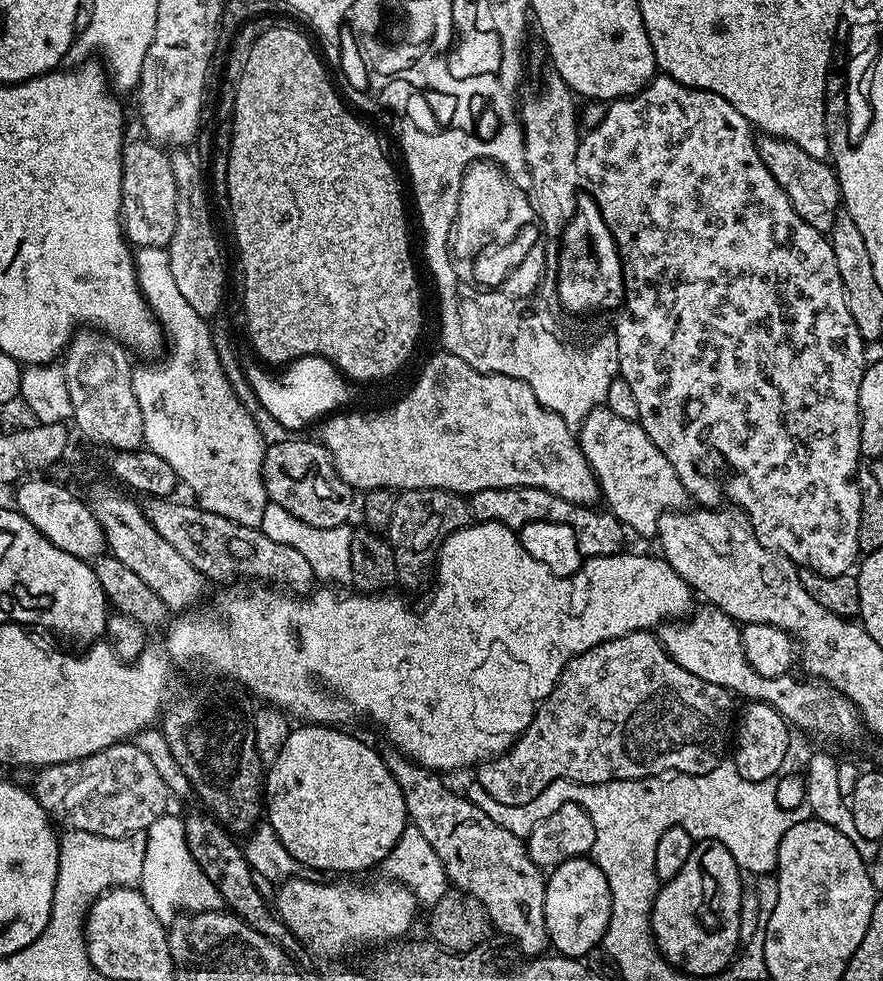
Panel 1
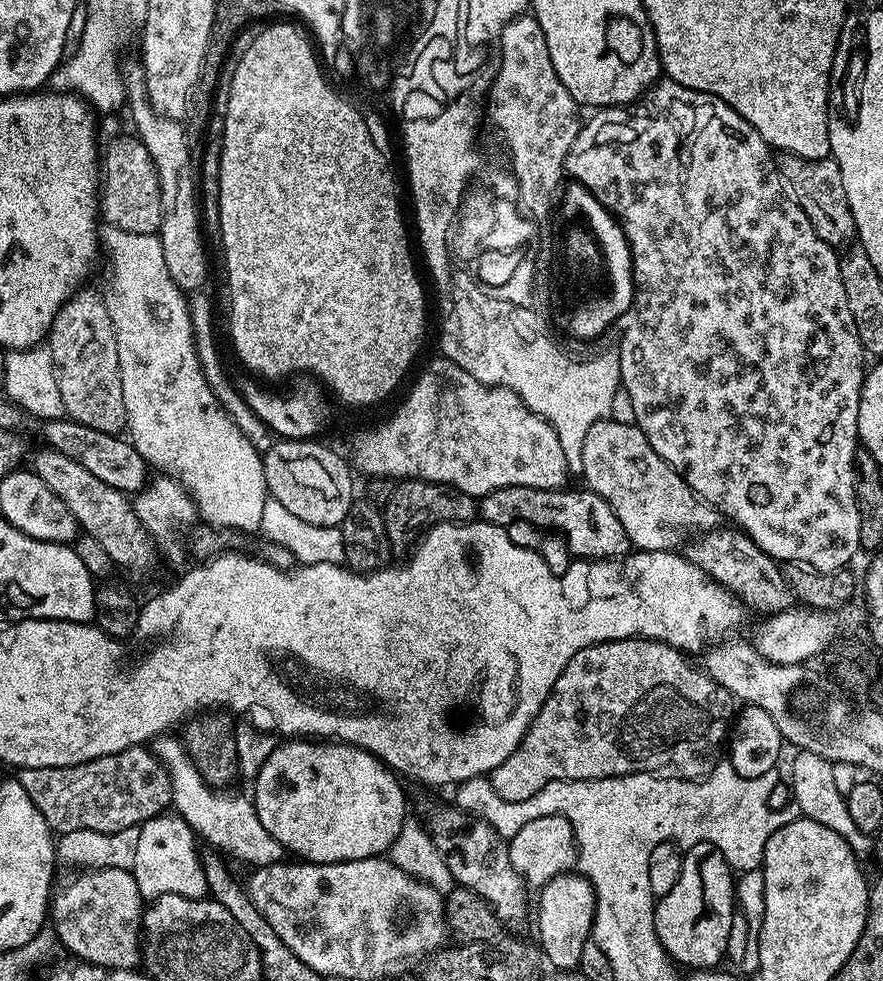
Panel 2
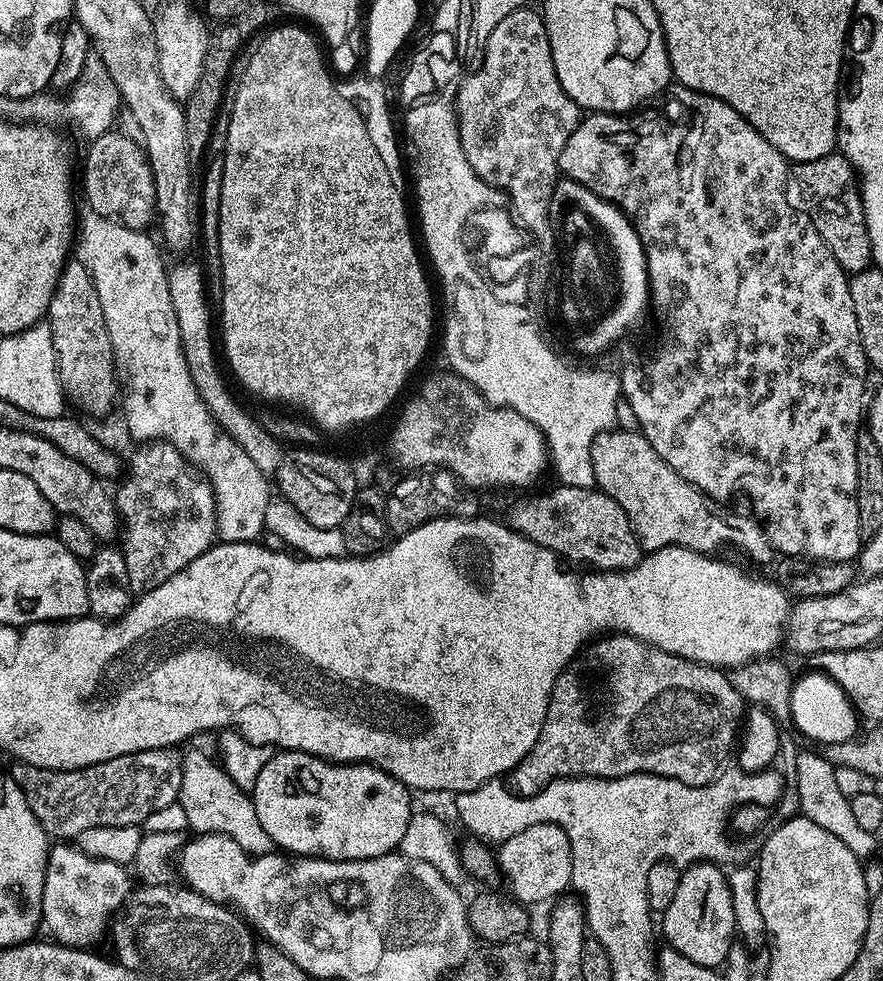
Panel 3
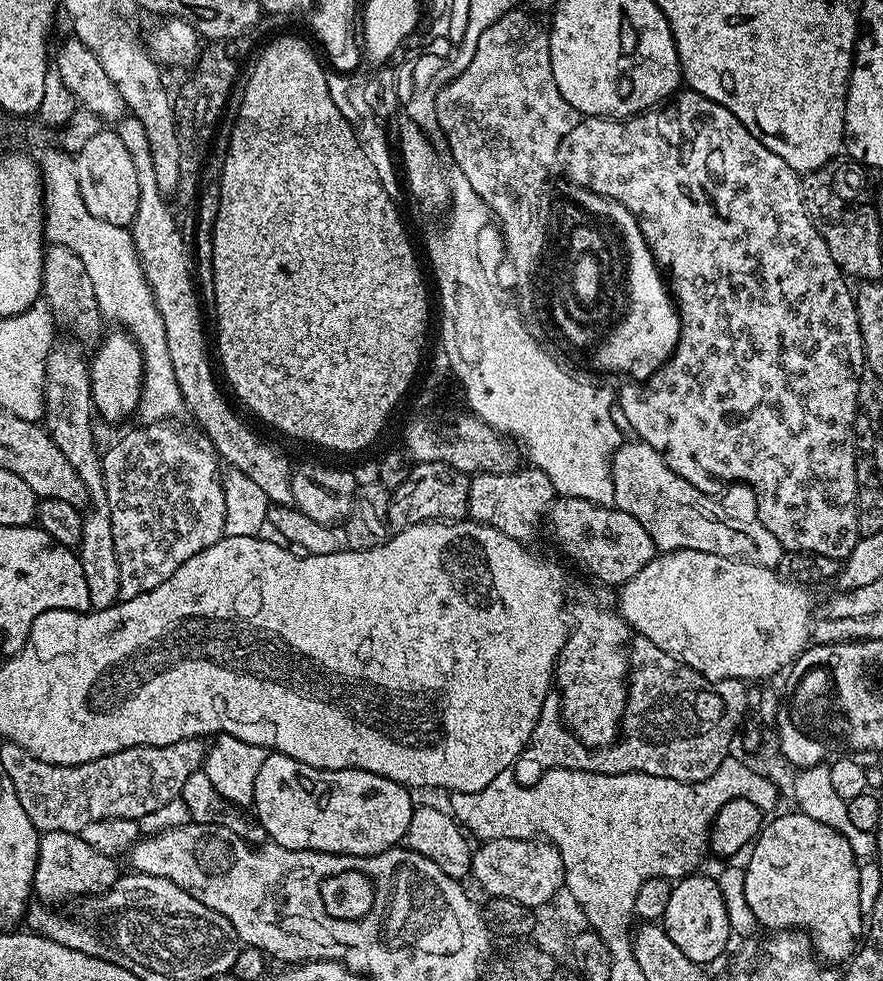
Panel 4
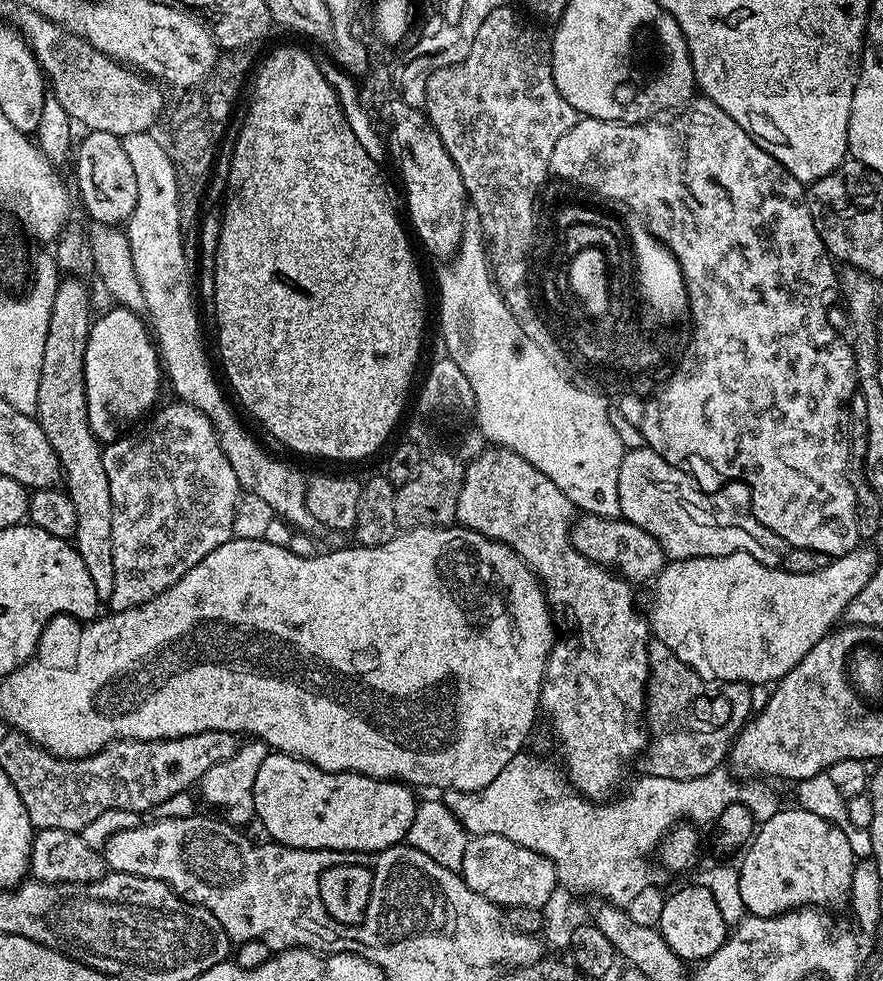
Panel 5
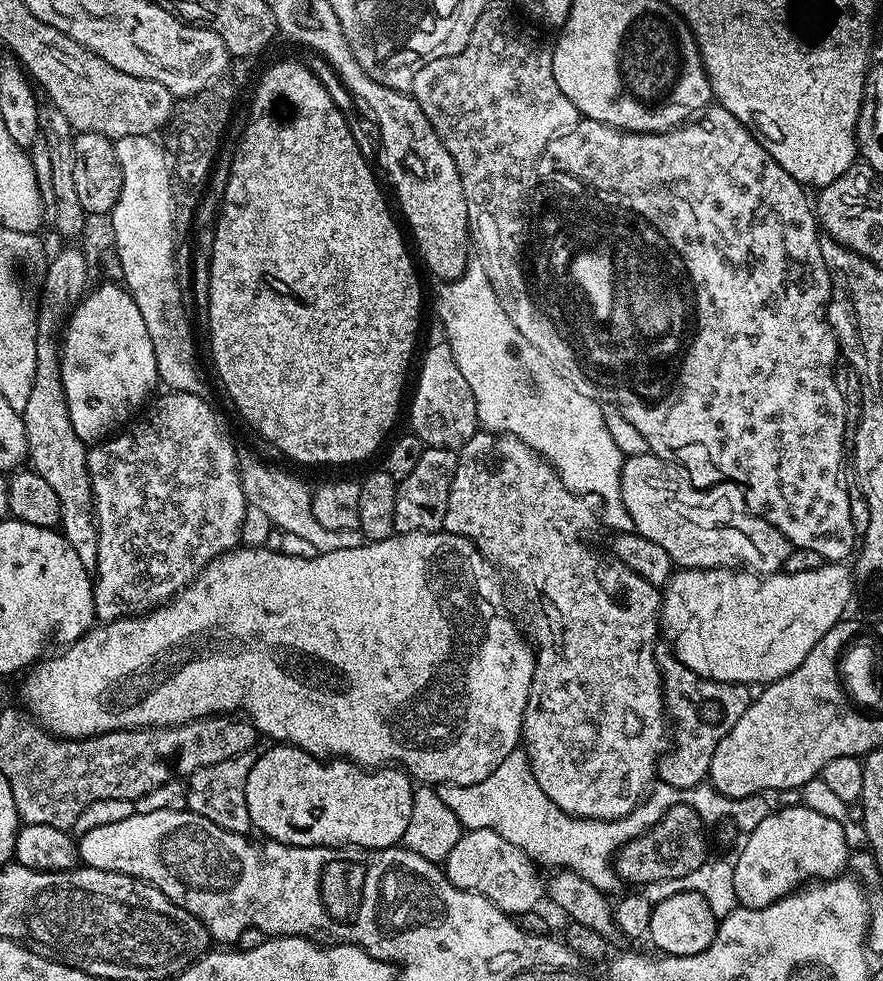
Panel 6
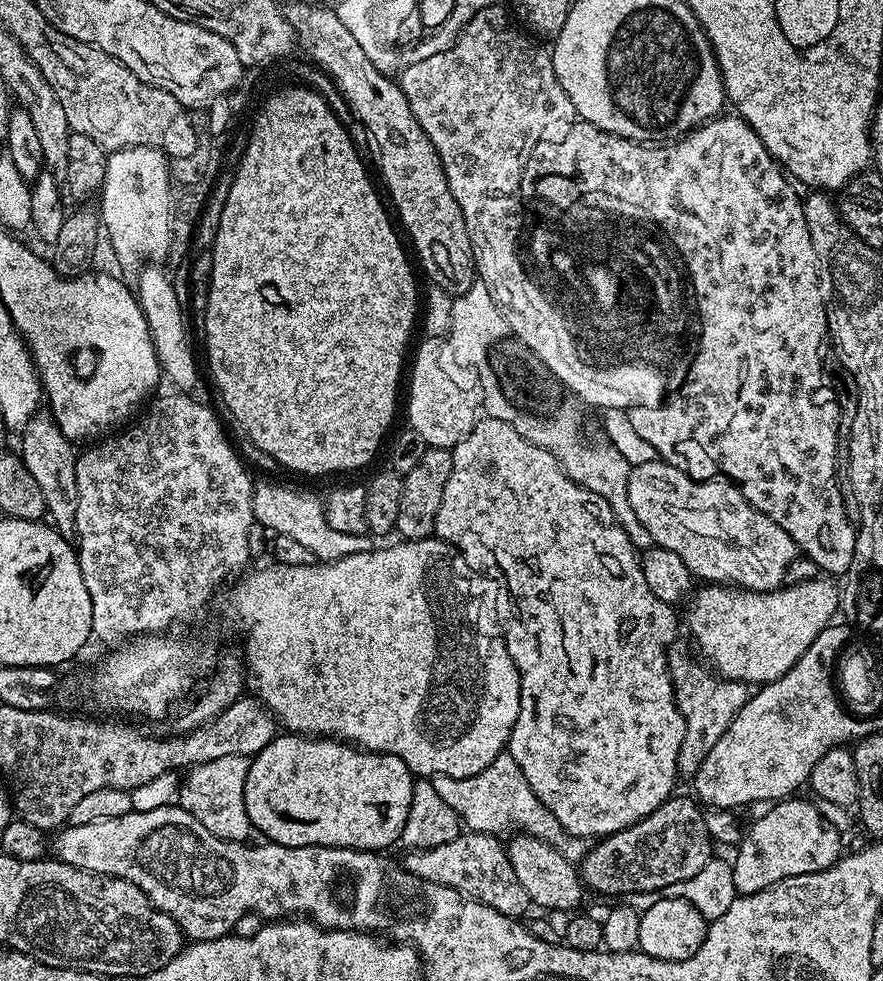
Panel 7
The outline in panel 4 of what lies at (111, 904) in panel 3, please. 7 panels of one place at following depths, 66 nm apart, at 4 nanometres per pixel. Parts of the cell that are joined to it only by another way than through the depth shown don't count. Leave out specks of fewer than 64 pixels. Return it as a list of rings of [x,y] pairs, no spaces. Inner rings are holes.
[[[45,832],[41,835],[38,846],[32,891],[48,906],[59,905],[59,900],[64,900],[67,896],[98,896],[116,885],[116,862],[113,857],[102,854],[102,850],[94,850],[94,846],[90,846],[90,842],[86,842],[78,834]]]

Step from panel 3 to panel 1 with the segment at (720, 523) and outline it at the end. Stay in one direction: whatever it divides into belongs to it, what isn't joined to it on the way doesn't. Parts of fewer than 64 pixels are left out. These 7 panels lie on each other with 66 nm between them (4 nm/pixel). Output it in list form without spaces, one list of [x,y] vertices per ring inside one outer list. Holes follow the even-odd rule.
[[[607,406],[590,410],[583,423],[579,425],[578,439],[580,448],[588,460],[588,465],[591,466],[592,471],[596,473],[597,480],[600,481],[603,499],[605,501],[608,499],[612,503],[610,508],[616,519],[629,529],[632,527],[640,536],[655,537],[656,523],[660,521],[660,515],[675,505],[672,503],[675,502],[676,495],[681,495],[682,492],[674,466],[664,457],[662,450],[658,450],[658,446],[654,446],[654,442],[650,442],[646,430],[639,422],[622,418],[618,414],[614,414],[614,410]]]

